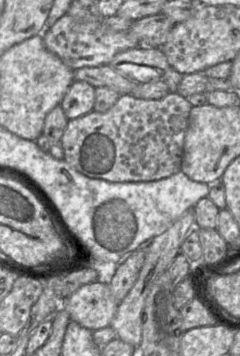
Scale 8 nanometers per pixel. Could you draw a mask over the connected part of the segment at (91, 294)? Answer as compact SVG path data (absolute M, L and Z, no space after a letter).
M98 281L82 286L61 303L70 320L91 331L110 326L118 308L110 286Z

